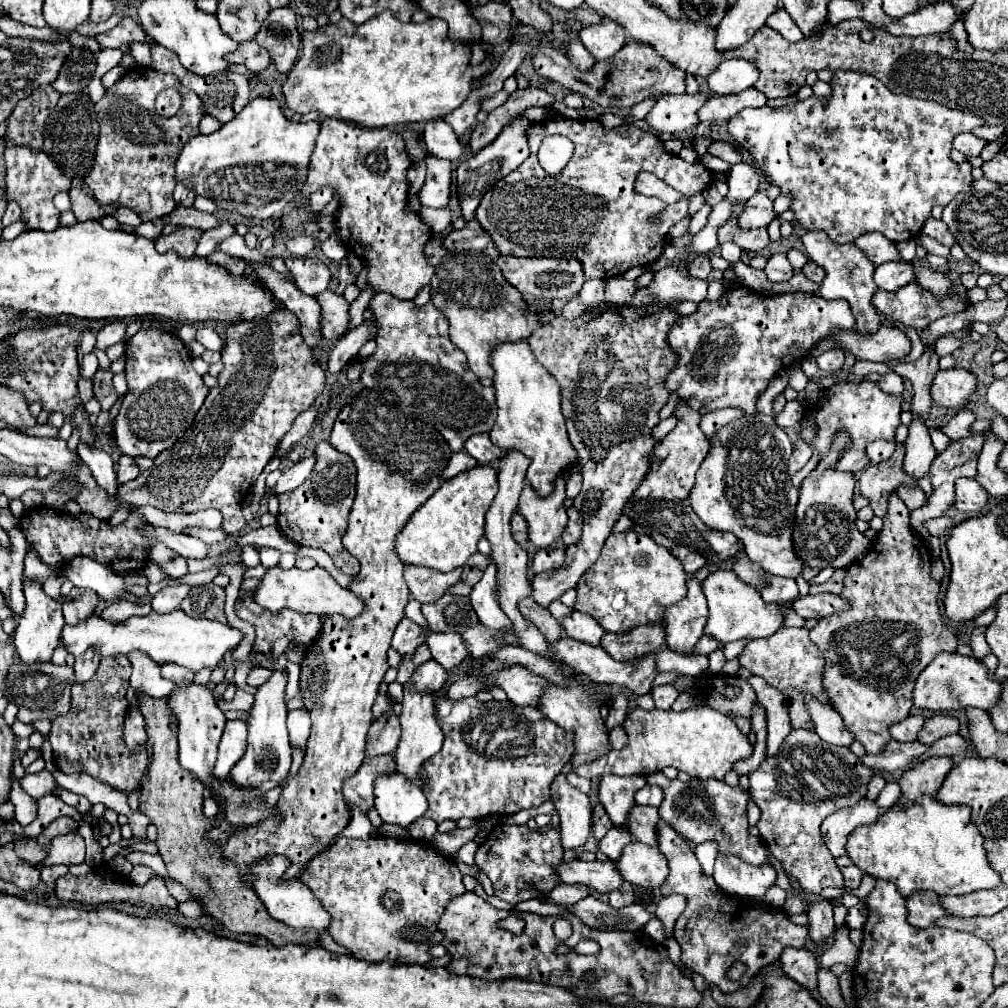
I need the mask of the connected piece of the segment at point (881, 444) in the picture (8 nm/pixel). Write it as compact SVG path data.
M884 439L872 441L872 443L868 443L868 447L866 447L866 455L868 455L870 463L876 465L876 463L880 463L880 461L890 459L890 455L894 453L894 447L896 447L894 441L884 441Z

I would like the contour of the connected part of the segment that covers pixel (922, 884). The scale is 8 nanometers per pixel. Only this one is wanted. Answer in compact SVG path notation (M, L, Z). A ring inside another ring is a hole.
M922 795L910 807L902 807L900 797L876 823L856 827L848 835L846 853L864 873L892 881L902 897L922 889L938 895L966 895L1000 883L1000 877L988 865L982 841L970 821L970 807L944 807L936 797Z

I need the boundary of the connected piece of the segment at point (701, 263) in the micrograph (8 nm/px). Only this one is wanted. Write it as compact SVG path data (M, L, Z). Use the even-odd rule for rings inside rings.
M706 253L706 255L700 255L696 257L692 263L690 263L690 273L698 279L706 279L708 273L712 271L712 265L710 265L710 255L712 253Z

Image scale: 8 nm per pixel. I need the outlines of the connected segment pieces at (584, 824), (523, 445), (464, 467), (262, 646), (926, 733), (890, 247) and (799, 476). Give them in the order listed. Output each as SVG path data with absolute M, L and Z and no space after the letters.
M558 775L552 781L552 803L560 815L560 833L564 849L576 849L584 845L590 835L590 819L592 809L588 797L572 787L566 781L566 775Z
M508 341L492 349L490 367L494 367L494 391L498 419L490 431L490 439L502 451L516 449L524 453L532 463L528 467L526 479L532 483L538 495L548 495L554 489L554 479L564 467L572 467L578 461L576 449L572 447L564 415L560 415L560 387L552 375L536 361L528 341Z
M466 451L454 453L452 459L450 459L450 463L448 463L448 467L444 469L442 477L444 477L444 479L452 479L454 475L458 475L458 473L462 473L462 471L468 471L468 469L472 469L472 467L476 467L476 465L478 465L476 459L472 459Z
M250 591L236 605L236 613L238 613L240 619L246 619L256 627L256 641L254 641L256 651L260 651L264 655L268 655L268 651L272 651L274 657L280 657L282 653L286 653L288 659L296 661L296 663L302 663L300 659L304 657L304 651L308 649L308 643L314 641L316 629L320 629L320 617L318 615L298 613L298 611L288 611L288 609L286 609L286 613L270 613L268 609L260 607L252 601Z
M936 715L924 721L924 727L920 731L920 743L932 745L936 739L958 733L958 719L950 715Z
M868 233L868 235L860 235L854 245L858 245L864 255L878 267L882 263L888 261L904 261L896 249L896 243L892 243L890 239L884 239L884 235L880 233Z
M814 447L814 449L812 449L812 457L810 457L810 461L808 461L808 463L806 463L806 465L804 465L804 467L802 467L794 477L792 477L792 481L794 481L796 487L800 487L802 479L804 479L804 477L814 469L814 467L816 467L816 459L818 459L818 451L816 451L816 447Z

